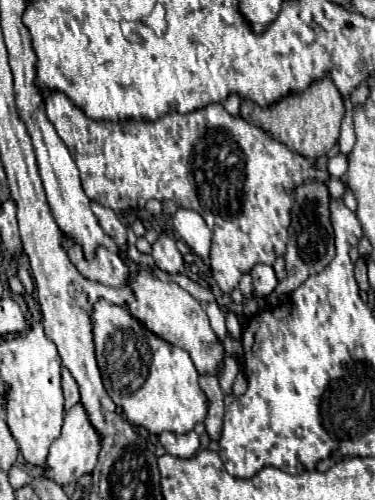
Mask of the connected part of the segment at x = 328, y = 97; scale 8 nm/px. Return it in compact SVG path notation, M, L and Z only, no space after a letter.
M330 77L318 79L314 81L302 95L286 95L282 101L274 103L268 109L258 109L256 113L256 105L252 101L242 101L240 107L240 115L248 121L252 121L252 113L254 117L260 117L260 127L276 141L280 141L282 145L286 145L290 151L296 151L304 157L316 159L326 155L332 145L338 141L340 135L340 121L344 117L344 103L342 103L342 95L338 93L338 89L334 87Z

